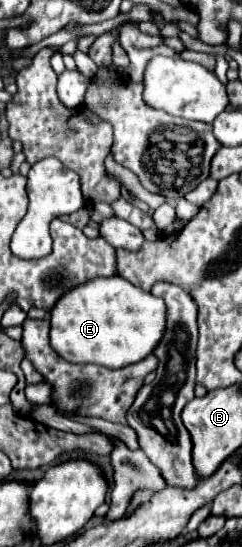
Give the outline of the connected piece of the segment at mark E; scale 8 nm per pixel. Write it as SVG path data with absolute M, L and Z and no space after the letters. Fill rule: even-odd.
M113 275L111 279L91 279L91 283L81 283L75 291L67 291L59 303L51 309L51 331L49 341L57 355L71 363L97 363L109 369L121 369L131 363L137 363L151 355L165 331L165 303L163 299L147 293L127 279Z

